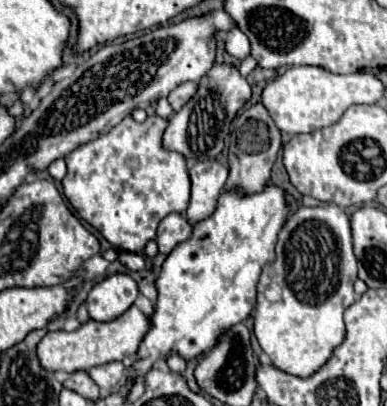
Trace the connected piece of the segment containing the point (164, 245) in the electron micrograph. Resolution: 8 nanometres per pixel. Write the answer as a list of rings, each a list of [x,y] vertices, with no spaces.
[[[171,213],[167,215],[157,229],[157,243],[159,243],[159,251],[161,253],[171,253],[181,241],[189,239],[193,231],[193,225],[187,221],[185,215],[181,213]]]

